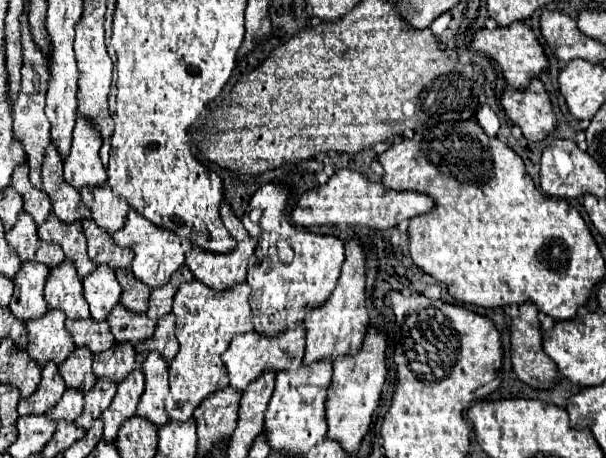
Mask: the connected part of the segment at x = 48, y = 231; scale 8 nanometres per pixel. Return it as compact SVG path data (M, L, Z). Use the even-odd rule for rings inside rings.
M50 214L50 218L42 224L42 228L38 228L38 238L42 242L52 242L58 244L64 254L66 260L70 260L78 272L78 278L84 280L88 274L92 274L96 270L94 262L90 262L88 254L86 254L86 238L82 234L82 226L66 226L64 222L58 222L58 218L54 218L54 214Z

